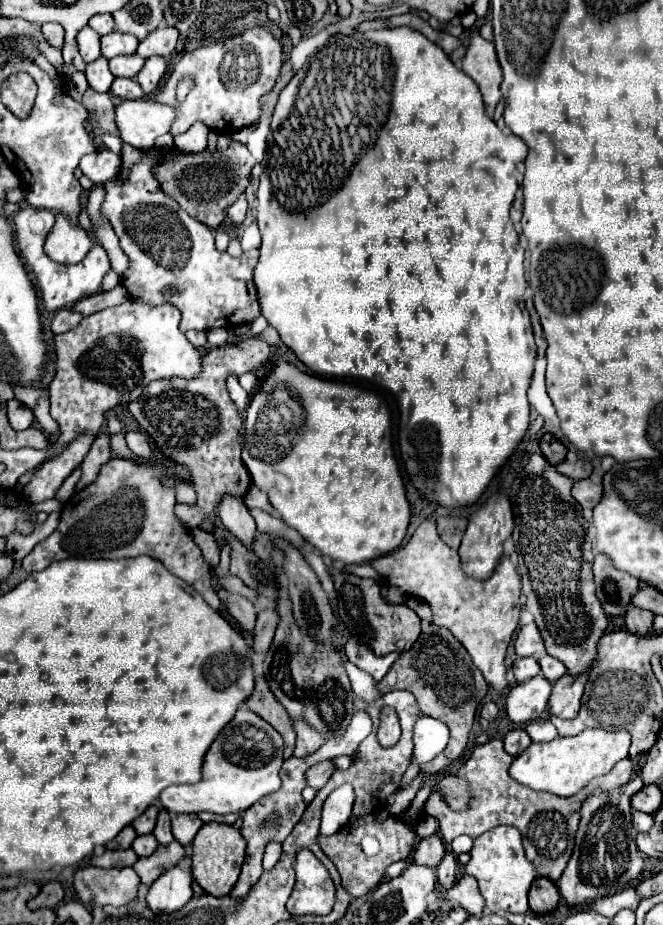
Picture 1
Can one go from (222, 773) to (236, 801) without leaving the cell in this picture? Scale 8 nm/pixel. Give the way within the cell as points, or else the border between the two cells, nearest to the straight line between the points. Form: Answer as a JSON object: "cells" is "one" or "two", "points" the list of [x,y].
{"cells":"one","points":[[229,785]]}

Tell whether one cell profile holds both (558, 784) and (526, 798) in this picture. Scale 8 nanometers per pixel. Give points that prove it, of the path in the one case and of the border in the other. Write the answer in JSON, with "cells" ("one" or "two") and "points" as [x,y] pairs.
{"cells":"two","points":[[517,781],[519,784],[528,786],[533,790],[550,792],[555,794],[555,796],[569,797],[576,794]]}

